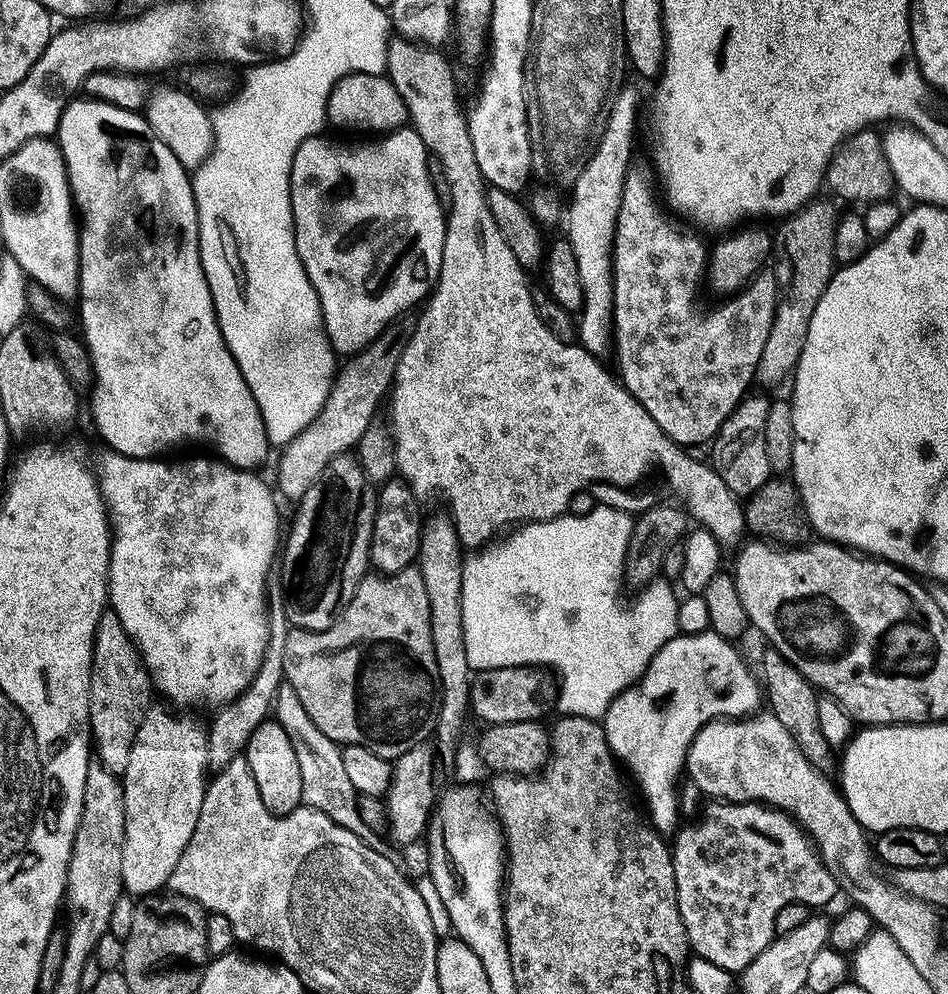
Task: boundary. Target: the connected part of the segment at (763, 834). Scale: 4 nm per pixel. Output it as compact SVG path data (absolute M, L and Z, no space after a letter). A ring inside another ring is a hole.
M708 802L704 808L704 820L696 820L693 824L688 824L675 833L671 841L672 861L674 862L674 882L676 883L676 897L678 898L678 914L682 914L682 926L686 926L688 935L689 949L697 957L712 962L715 966L720 966L733 974L743 972L770 942L776 939L778 933L775 928L775 916L787 904L802 903L806 907L815 908L815 906L824 906L830 903L837 890L840 887L839 881L833 875L828 865L821 859L819 852L815 849L809 835L788 815L787 812L780 811L759 802L749 802L747 804L730 804L727 802Z

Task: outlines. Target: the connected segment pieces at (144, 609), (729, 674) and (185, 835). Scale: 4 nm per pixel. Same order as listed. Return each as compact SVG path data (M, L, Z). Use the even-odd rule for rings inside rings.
M108 450L108 451L105 451L105 453L106 453L106 454L105 454L105 456L104 456L104 457L102 457L102 458L101 458L101 460L100 460L100 468L99 468L99 467L98 467L98 483L99 483L99 486L100 486L100 495L101 495L101 496L103 496L103 497L104 497L104 507L105 507L105 508L107 508L107 510L108 510L108 523L109 523L109 525L110 525L110 527L111 527L111 529L112 529L112 549L111 549L111 550L110 550L110 558L109 558L109 559L108 559L108 604L109 604L109 605L110 605L110 608L111 608L111 611L114 611L114 612L116 612L116 613L117 613L117 614L118 614L118 618L119 618L119 619L120 619L120 621L121 621L121 622L122 622L122 626L123 626L123 627L124 627L124 629L125 629L125 630L126 630L126 634L127 634L127 635L128 635L128 636L129 636L129 638L130 638L130 639L131 639L131 640L132 640L132 642L133 642L133 644L134 644L134 646L135 646L135 647L136 647L136 648L137 648L137 650L138 650L138 651L139 651L139 652L140 652L140 656L141 656L141 658L142 658L142 659L144 659L144 668L145 668L145 670L146 670L146 671L147 671L147 672L148 672L148 675L149 675L149 676L151 676L151 678L152 678L152 687L153 687L153 689L155 689L155 691L156 691L156 692L157 692L157 693L159 693L159 695L160 695L160 692L161 692L161 694L162 694L162 695L164 695L164 696L165 696L165 698L166 698L166 699L168 699L168 700L169 700L169 701L168 701L168 700L165 700L165 701L167 701L167 703L168 703L168 704L169 704L169 705L172 705L172 706L177 706L177 705L176 705L176 704L181 704L181 706L182 706L182 707L184 707L184 708L181 708L181 709L184 709L184 710L188 710L188 707L190 707L190 706L191 706L191 704L216 704L216 705L215 705L215 706L223 706L223 705L226 705L226 704L229 704L229 702L231 702L231 701L232 701L232 700L233 700L233 698L235 698L235 696L237 696L237 695L238 695L238 694L242 694L242 693L243 693L243 692L244 692L244 691L246 691L246 689L247 689L247 688L248 688L248 687L249 687L249 686L250 686L250 682L251 682L251 681L252 681L252 679L253 679L253 678L255 678L255 676L256 676L256 675L257 675L257 674L258 674L258 670L259 670L259 669L260 669L260 668L262 668L262 667L265 667L265 664L266 664L266 660L264 660L264 651L266 651L266 650L267 650L267 648L268 648L268 616L267 616L267 614L266 614L266 613L264 613L264 591L266 591L266 590L267 590L267 588L268 588L268 575L270 575L270 574L271 574L271 572L272 572L272 575L273 575L273 572L274 572L274 565L275 565L275 564L276 564L276 563L277 563L277 560L278 560L278 549L279 549L279 548L280 548L280 547L281 547L281 544L282 544L282 528L281 528L281 532L280 532L280 512L279 512L279 510L278 510L278 509L276 509L276 500L277 500L277 497L276 497L276 496L275 496L275 495L274 495L274 492L273 492L273 496L274 496L274 497L272 497L272 492L271 492L271 490L270 490L270 489L268 489L268 484L267 484L267 482L266 482L266 481L264 481L264 480L263 480L263 478L262 478L262 477L260 477L260 476L256 476L256 475L260 475L260 474L257 474L257 473L256 473L256 472L255 472L255 471L252 471L252 470L249 470L249 469L247 469L247 468L234 468L234 467L232 467L232 465L231 465L231 464L226 464L226 463L224 463L224 461L223 461L223 460L221 460L221 459L219 459L219 458L213 458L213 457L212 457L212 456L211 456L211 455L208 455L208 456L209 456L209 457L208 457L208 456L192 456L192 457L190 457L190 458L189 458L189 460L164 460L164 459L168 459L168 458L149 458L149 459L146 459L146 460L139 460L139 459L138 459L138 458L134 458L134 457L133 457L133 456L123 456L123 455L122 455L122 454L118 454L118 453L117 453L117 452L114 452L114 451L111 451L111 450Z
M715 630L693 631L691 634L673 636L658 650L644 675L631 688L613 699L602 717L607 744L613 756L627 771L630 770L648 804L647 819L661 834L677 831L676 819L680 816L680 804L676 801L676 779L685 771L688 748L700 727L721 718L743 718L761 707L761 681L757 673L755 676L748 669L747 662L740 657L739 650L732 643L731 639L721 636Z
M149 707L138 734L134 734L134 746L130 750L130 763L126 766L122 783L125 800L125 842L122 846L123 891L132 898L143 898L159 893L174 874L182 850L194 838L194 826L198 826L198 814L202 810L206 787L206 763L208 760L208 734L205 725L191 720L188 714L175 716L173 709Z

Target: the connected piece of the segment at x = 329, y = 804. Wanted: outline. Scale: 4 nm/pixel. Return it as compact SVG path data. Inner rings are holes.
M281 683L276 692L276 699L273 703L274 718L286 731L290 742L293 743L294 754L297 755L298 766L301 767L302 798L303 805L307 808L318 809L332 821L350 830L356 837L362 838L372 850L389 858L400 869L407 867L406 858L399 847L390 843L383 835L374 832L362 822L359 807L357 805L358 793L350 783L342 761L341 747L332 739L325 736L324 732L312 722L308 712L304 710L300 698L294 688L288 683Z

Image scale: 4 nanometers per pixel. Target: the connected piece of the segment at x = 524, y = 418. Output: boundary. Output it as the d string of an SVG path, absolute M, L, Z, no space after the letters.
M392 38L388 42L386 75L398 90L398 94L402 94L402 102L406 102L412 131L418 134L418 138L422 138L424 147L428 149L429 153L438 158L442 170L445 172L446 181L450 184L452 199L444 226L440 275L423 305L424 313L418 318L415 317L412 337L398 362L396 379L392 381L390 389L390 404L392 400L390 427L396 447L396 472L409 484L417 497L432 496L435 492L441 492L448 499L448 504L452 507L450 521L456 528L457 538L461 545L468 550L476 550L495 541L501 533L513 526L537 520L552 520L555 516L565 515L569 511L568 503L575 498L576 492L582 491L583 488L603 507L616 508L620 512L629 514L644 513L648 508L653 508L666 499L676 498L672 496L678 496L684 500L682 502L689 517L695 523L696 521L700 523L697 525L703 531L709 532L721 549L728 550L732 547L735 549L745 539L743 536L746 536L743 505L729 490L722 478L718 477L717 472L711 468L709 463L705 461L702 463L686 454L687 451L681 445L669 438L654 422L654 418L650 418L650 414L638 403L635 396L631 396L627 392L620 380L611 371L608 373L600 366L596 361L599 359L593 353L587 352L576 342L563 344L544 325L543 318L536 313L536 304L532 301L531 290L528 289L527 278L529 277L524 268L518 264L510 246L507 245L506 238L502 236L498 223L494 222L490 206L487 204L484 175L478 170L478 158L474 158L474 142L470 138L465 109L460 109L460 92L456 89L456 76L452 73L447 58L440 52L443 51L426 44L415 44L413 40L403 38Z

